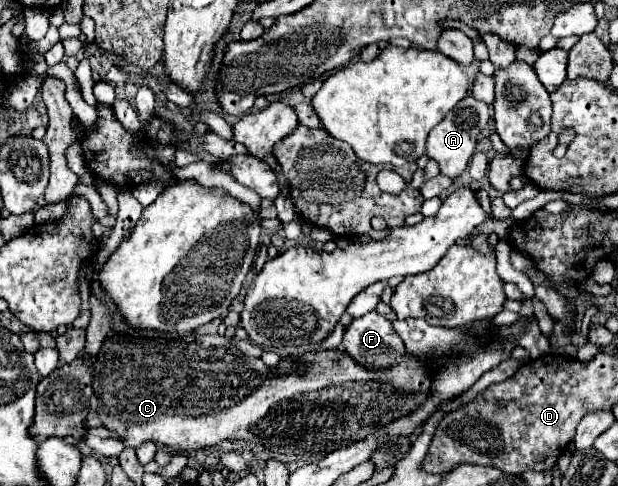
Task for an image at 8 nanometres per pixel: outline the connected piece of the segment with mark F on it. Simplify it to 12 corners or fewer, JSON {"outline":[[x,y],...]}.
{"outline":[[371,311],[353,319],[345,351],[367,369],[405,353],[389,319]]}

